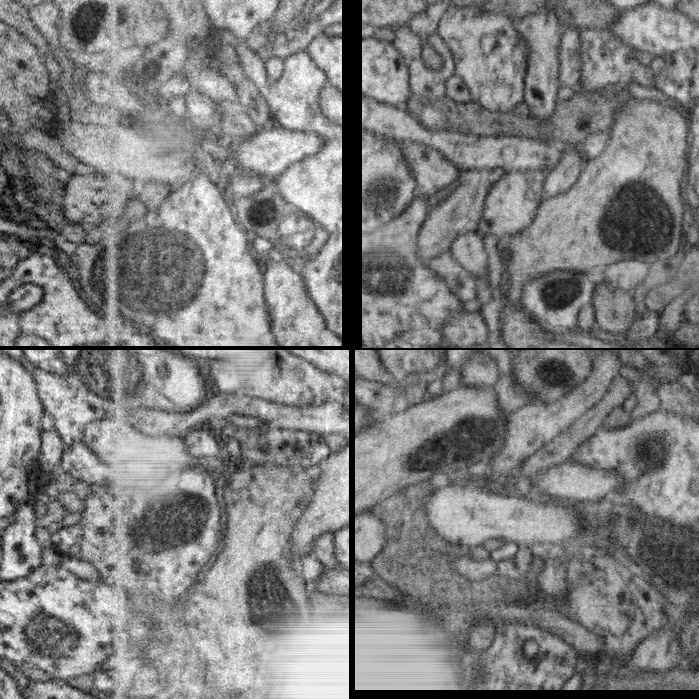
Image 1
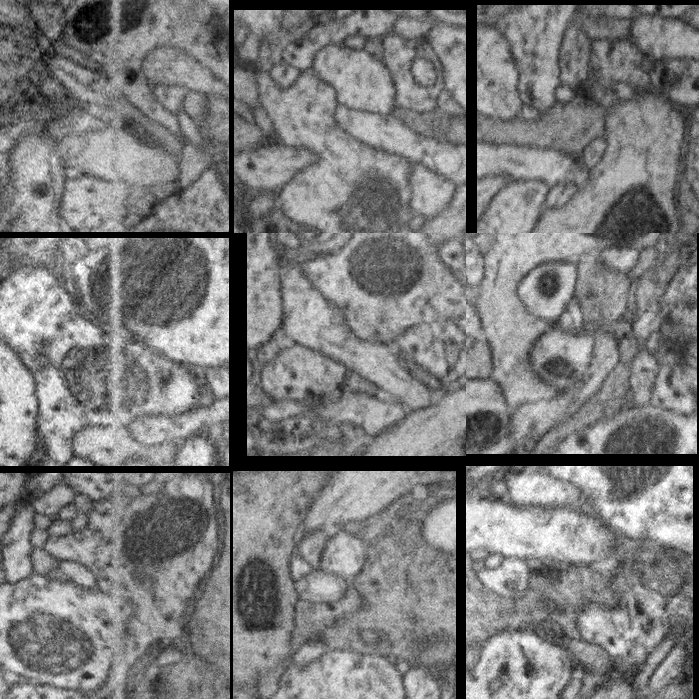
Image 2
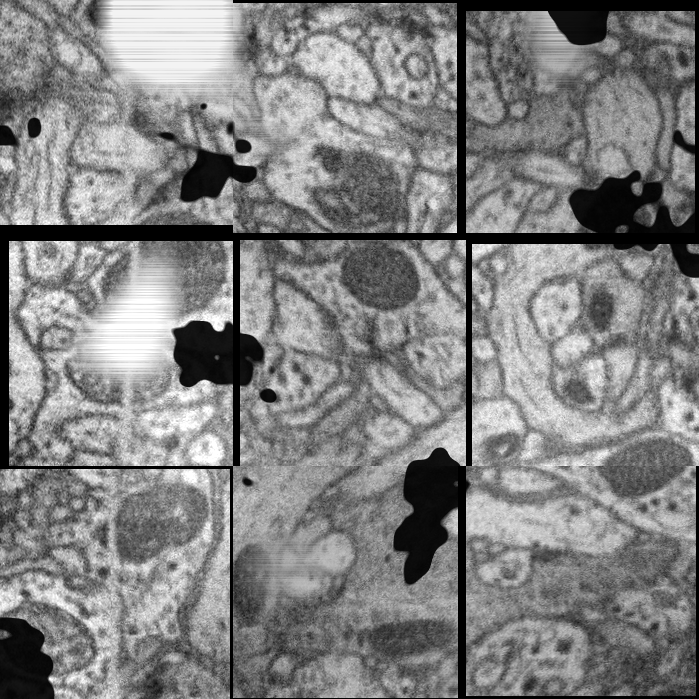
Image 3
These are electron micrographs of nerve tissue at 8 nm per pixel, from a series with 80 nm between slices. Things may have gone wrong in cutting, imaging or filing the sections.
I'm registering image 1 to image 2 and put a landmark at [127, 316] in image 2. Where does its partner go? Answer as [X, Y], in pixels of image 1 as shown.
[123, 308]

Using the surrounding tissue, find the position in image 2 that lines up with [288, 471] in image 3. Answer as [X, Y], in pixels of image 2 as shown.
[282, 481]

